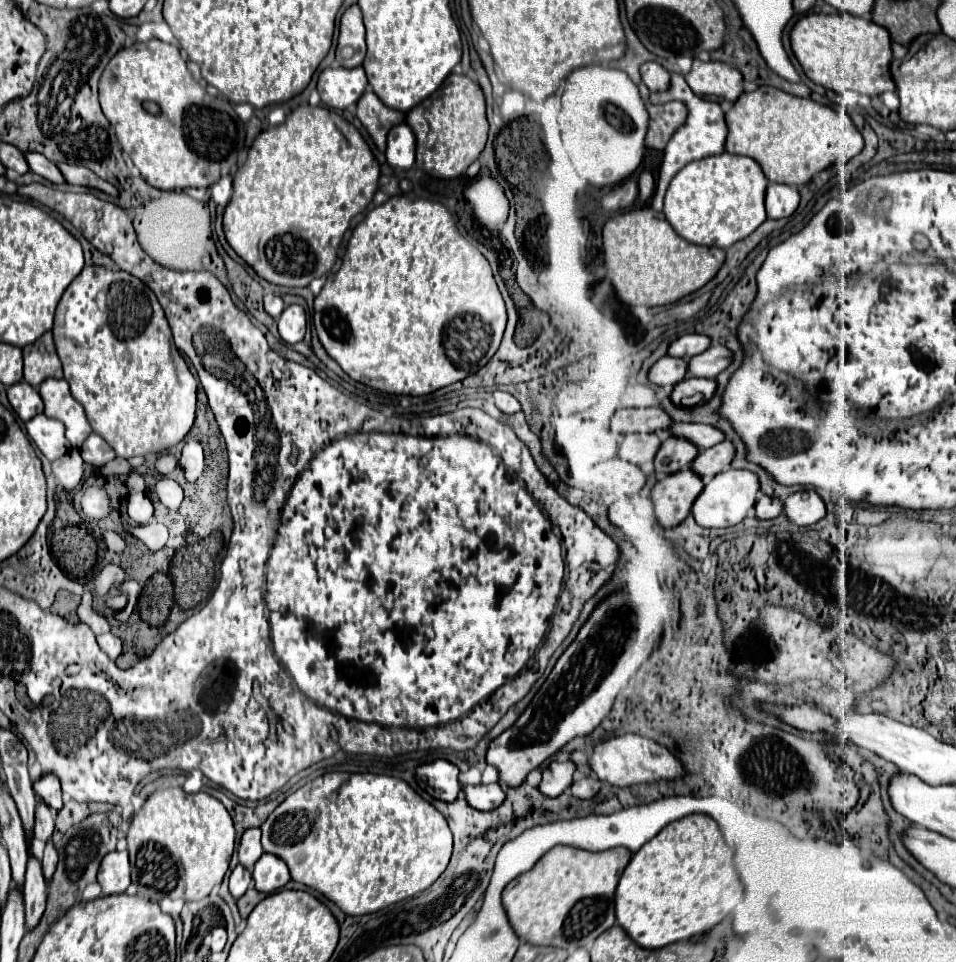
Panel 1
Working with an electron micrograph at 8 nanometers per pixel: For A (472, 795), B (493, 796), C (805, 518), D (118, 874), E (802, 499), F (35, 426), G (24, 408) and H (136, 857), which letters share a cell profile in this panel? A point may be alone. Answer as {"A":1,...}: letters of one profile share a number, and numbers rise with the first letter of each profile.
{"A":1,"B":1,"C":2,"D":3,"E":2,"F":4,"G":5,"H":6}

